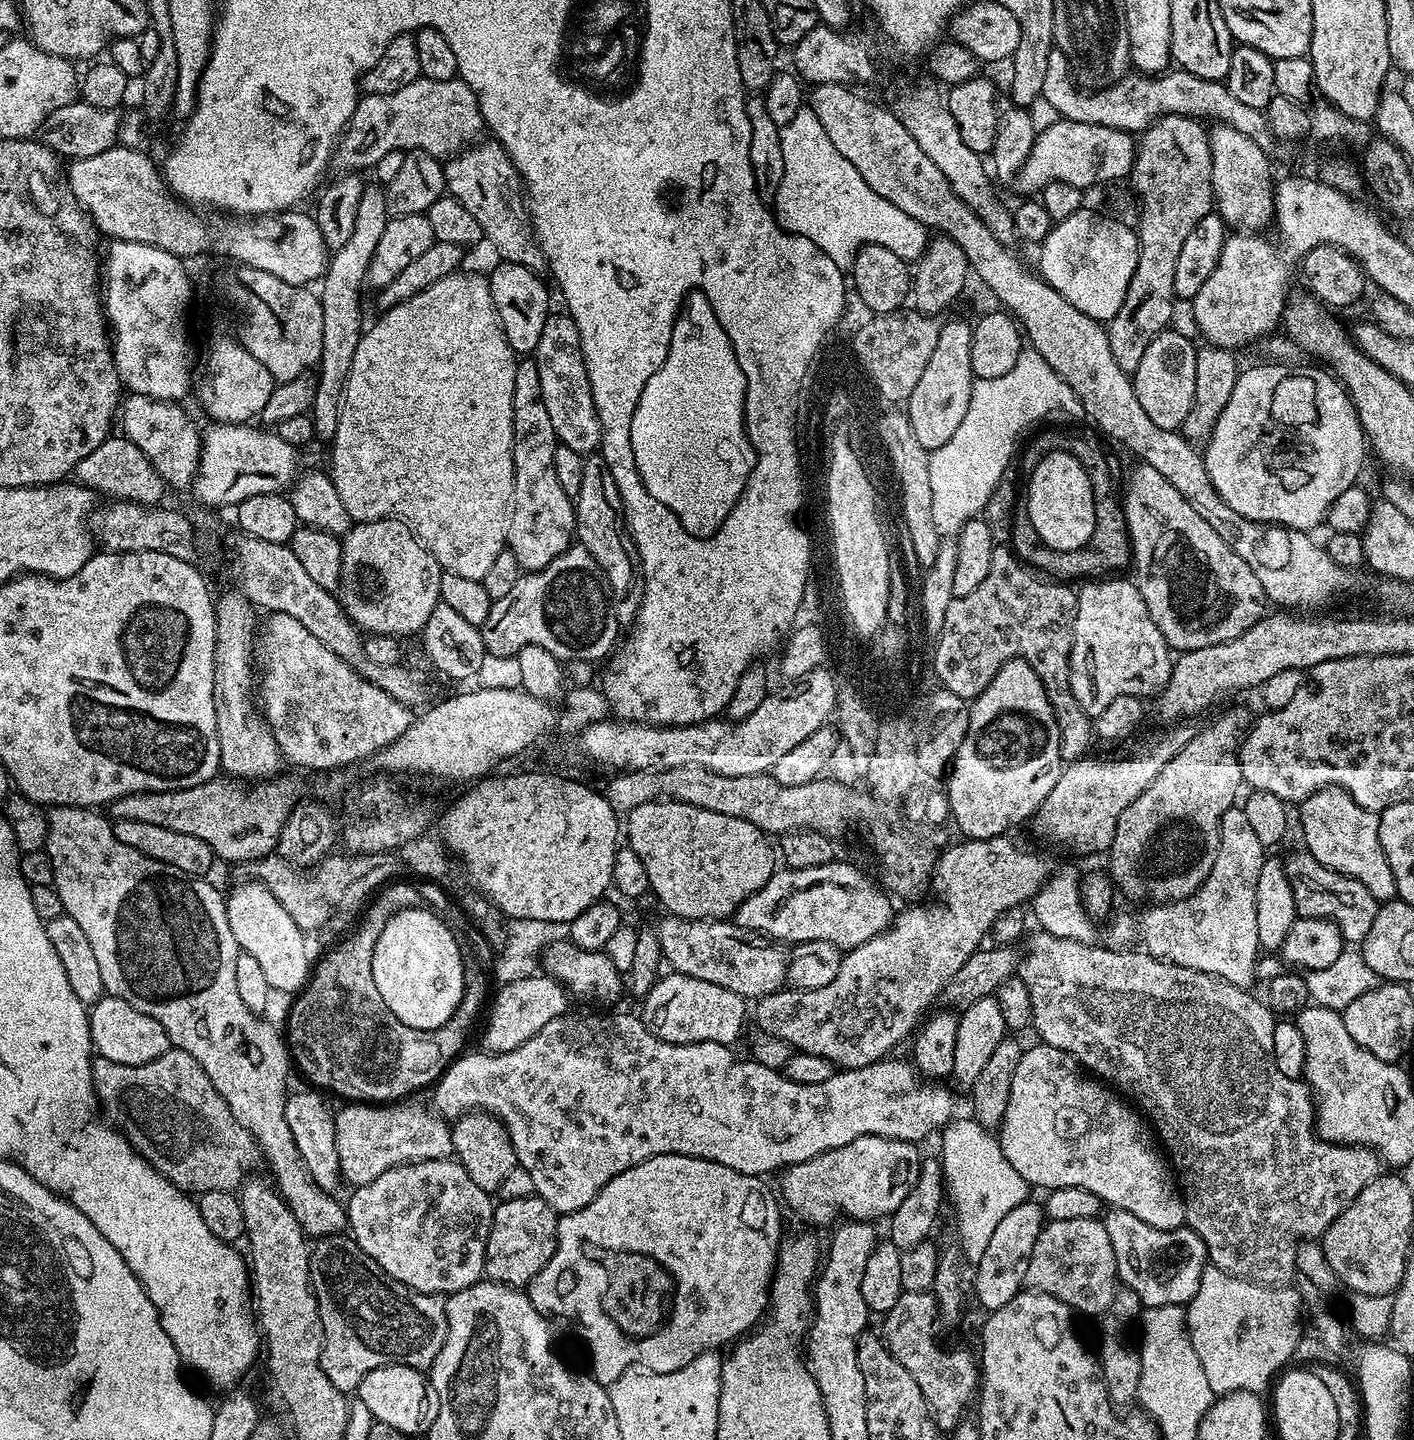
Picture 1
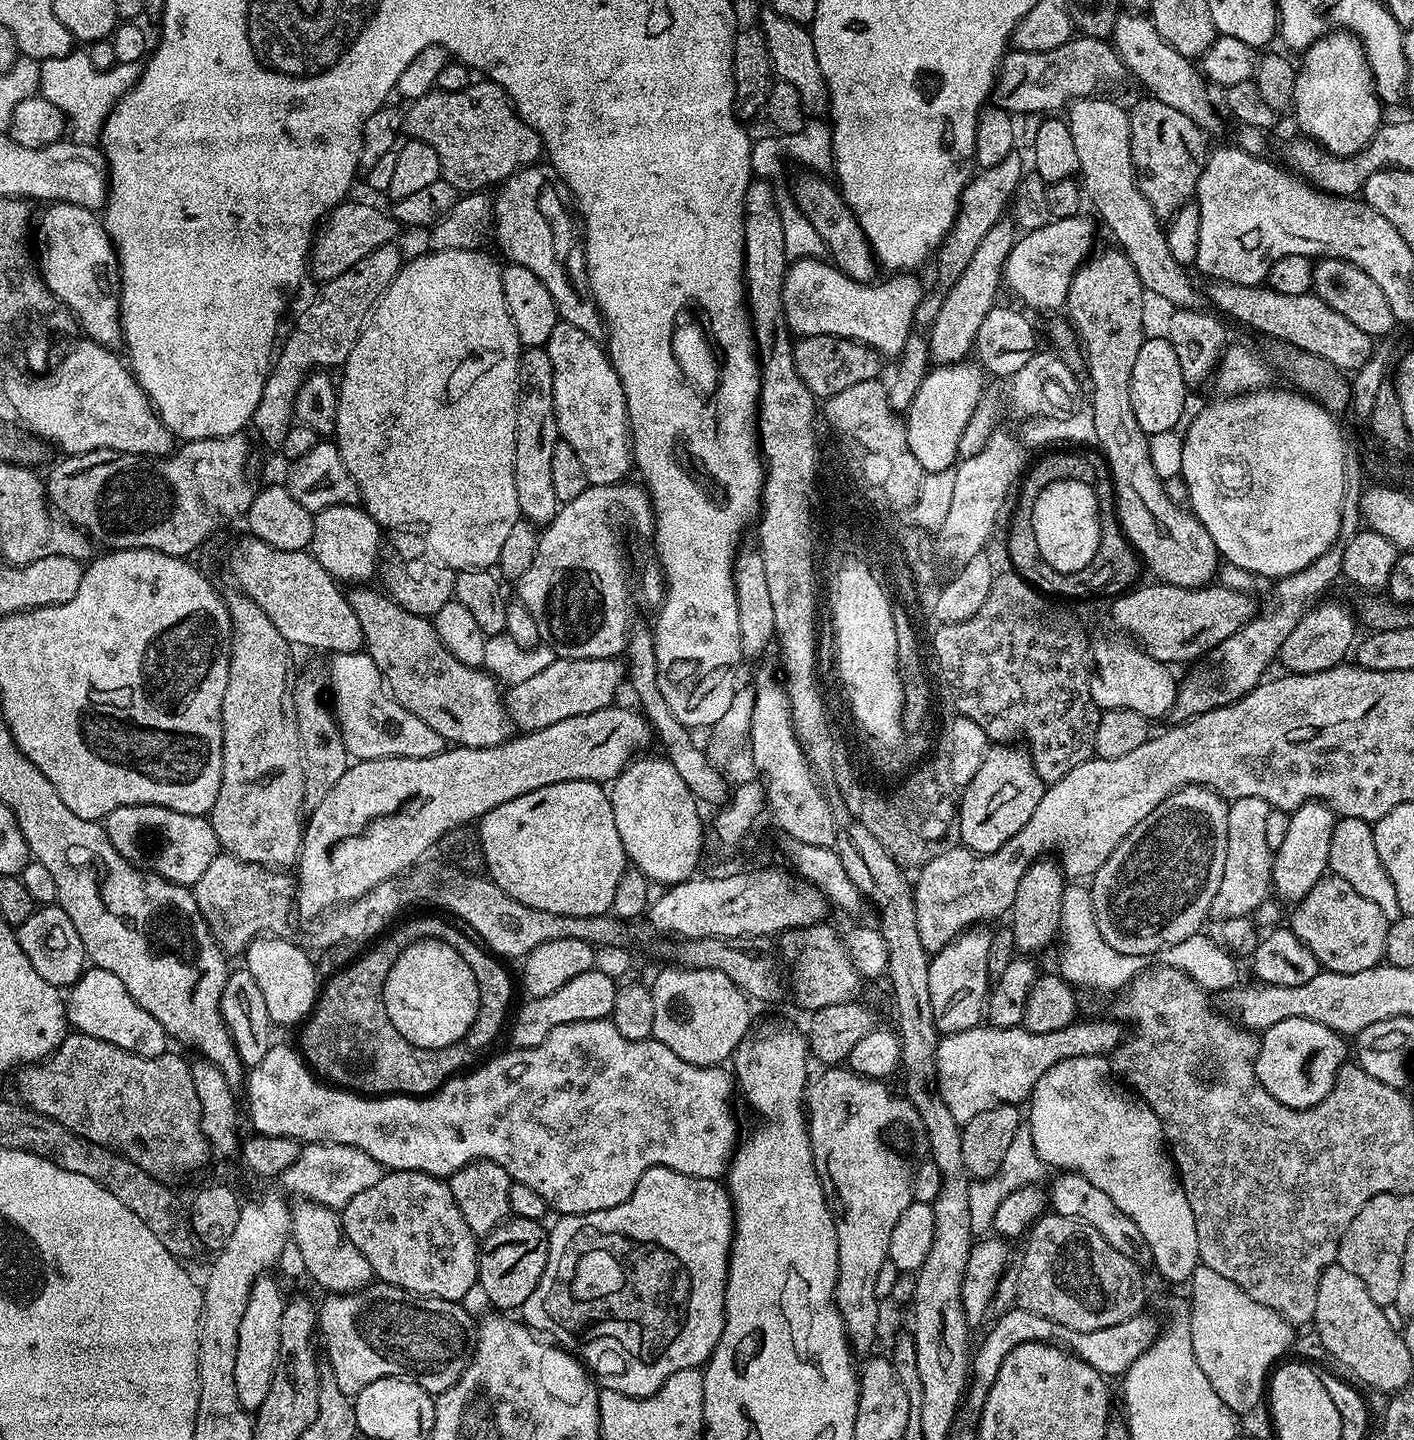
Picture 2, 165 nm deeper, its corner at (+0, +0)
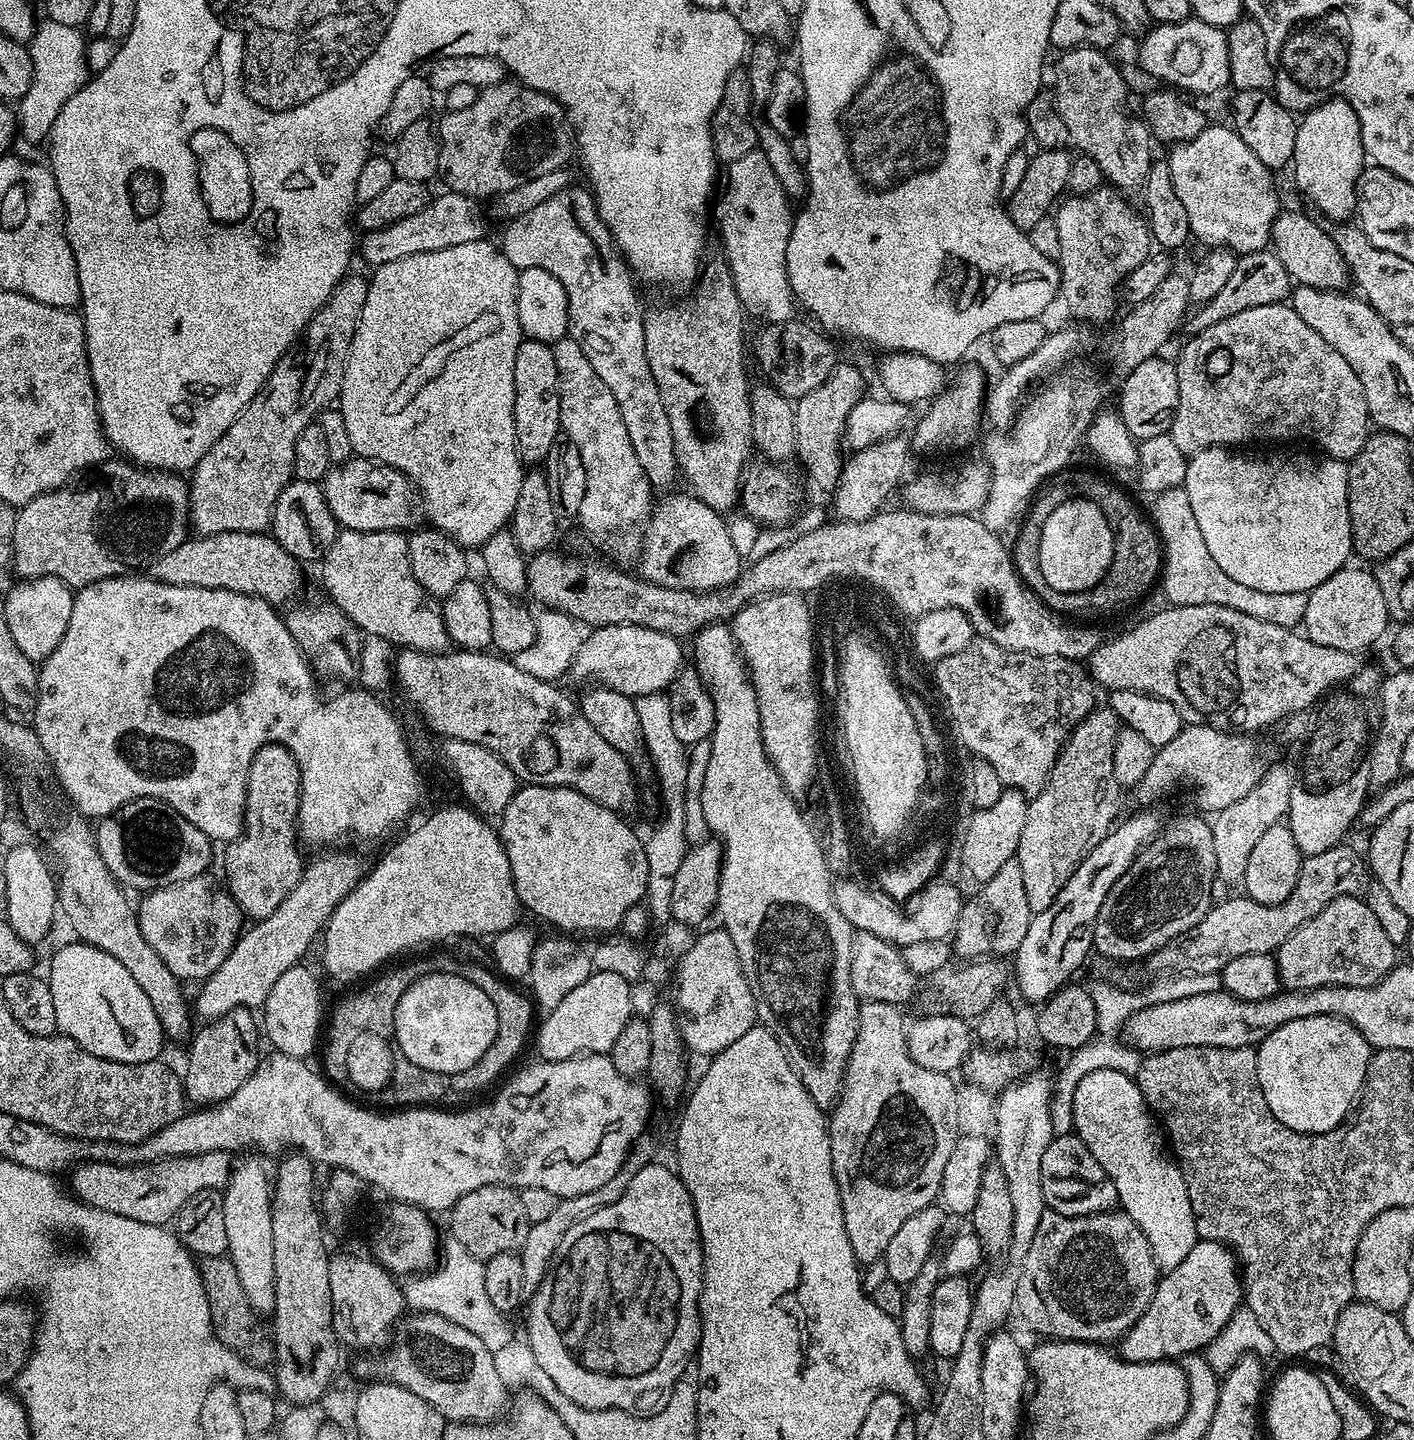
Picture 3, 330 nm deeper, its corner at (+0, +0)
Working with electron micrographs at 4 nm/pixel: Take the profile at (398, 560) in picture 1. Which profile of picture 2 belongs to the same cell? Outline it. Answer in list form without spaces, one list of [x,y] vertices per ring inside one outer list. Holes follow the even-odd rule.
[[[400,530],[393,536],[396,537],[392,541],[390,539],[387,541],[386,555],[382,560],[385,584],[383,587],[387,595],[406,610],[410,610],[410,614],[429,618],[436,616],[438,610],[446,606],[446,602],[454,599],[452,591],[456,581],[456,572],[433,559],[419,531]]]

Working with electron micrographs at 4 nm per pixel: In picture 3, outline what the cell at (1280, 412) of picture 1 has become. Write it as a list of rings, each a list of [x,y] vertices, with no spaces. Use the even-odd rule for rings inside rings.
[[[1228,446],[1204,448],[1201,452],[1191,453],[1187,457],[1186,476],[1182,487],[1190,498],[1190,507],[1194,510],[1195,521],[1202,532],[1203,541],[1210,550],[1210,555],[1222,568],[1223,573],[1228,574],[1235,582],[1240,582],[1253,590],[1266,591],[1267,594],[1294,594],[1295,592],[1309,593],[1317,588],[1330,574],[1334,574],[1340,568],[1349,563],[1348,555],[1353,555],[1352,527],[1348,517],[1348,464],[1343,460],[1331,458],[1319,458],[1313,464],[1304,464],[1301,468],[1295,468],[1288,460],[1280,456],[1243,456],[1243,451],[1233,450]]]

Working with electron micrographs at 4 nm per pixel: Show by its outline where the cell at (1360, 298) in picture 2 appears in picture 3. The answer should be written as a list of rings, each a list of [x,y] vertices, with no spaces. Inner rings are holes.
[[[1281,211],[1272,223],[1271,251],[1276,253],[1282,266],[1286,266],[1297,285],[1331,292],[1347,289],[1347,284],[1350,284],[1348,263],[1338,250],[1335,235],[1331,231],[1327,232],[1319,224],[1319,219],[1316,220],[1311,220],[1304,212]]]

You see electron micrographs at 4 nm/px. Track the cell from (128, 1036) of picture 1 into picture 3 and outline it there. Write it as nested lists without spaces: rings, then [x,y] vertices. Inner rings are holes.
[[[75,942],[76,944],[64,944],[52,956],[52,965],[48,968],[47,982],[50,986],[50,994],[54,998],[54,1018],[56,1019],[56,1027],[59,1035],[69,1036],[74,1042],[78,1042],[78,1046],[82,1050],[86,1050],[90,1054],[94,1054],[98,1058],[106,1058],[110,1062],[126,1062],[127,1064],[141,1064],[142,1062],[150,1062],[157,1059],[161,1055],[164,1044],[166,1045],[166,1037],[162,1026],[158,1022],[158,1014],[154,1014],[154,1006],[150,1006],[150,998],[146,998],[146,990],[142,990],[142,986],[138,986],[138,982],[134,982],[134,978],[130,975],[130,970],[126,970],[126,966],[122,966],[122,962],[118,962],[118,958],[114,958],[110,954],[106,954],[106,950],[98,950],[92,944],[83,942]]]

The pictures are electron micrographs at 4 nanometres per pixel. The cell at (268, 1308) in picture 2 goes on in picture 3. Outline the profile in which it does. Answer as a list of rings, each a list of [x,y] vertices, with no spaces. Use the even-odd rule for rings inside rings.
[[[256,1160],[235,1165],[222,1195],[222,1219],[226,1222],[227,1257],[246,1290],[246,1298],[257,1314],[274,1312],[274,1226],[272,1225],[270,1172]]]

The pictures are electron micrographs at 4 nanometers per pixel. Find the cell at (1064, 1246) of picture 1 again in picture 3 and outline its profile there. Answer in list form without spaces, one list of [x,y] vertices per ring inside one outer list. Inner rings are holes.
[[[1045,1210],[1042,1214],[1042,1222],[1038,1222],[1038,1230],[1034,1234],[1034,1242],[1030,1242],[1030,1248],[1026,1258],[1018,1268],[1020,1277],[1016,1283],[1015,1311],[1020,1312],[1020,1316],[1036,1332],[1041,1332],[1041,1337],[1054,1340],[1082,1340],[1085,1342],[1108,1342],[1115,1341],[1124,1335],[1129,1328],[1138,1322],[1138,1318],[1150,1306],[1150,1302],[1156,1293],[1156,1281],[1158,1279],[1158,1269],[1156,1259],[1152,1253],[1150,1242],[1146,1234],[1130,1219],[1123,1210],[1113,1210],[1110,1212],[1095,1212],[1093,1216],[1063,1216],[1051,1210]]]

